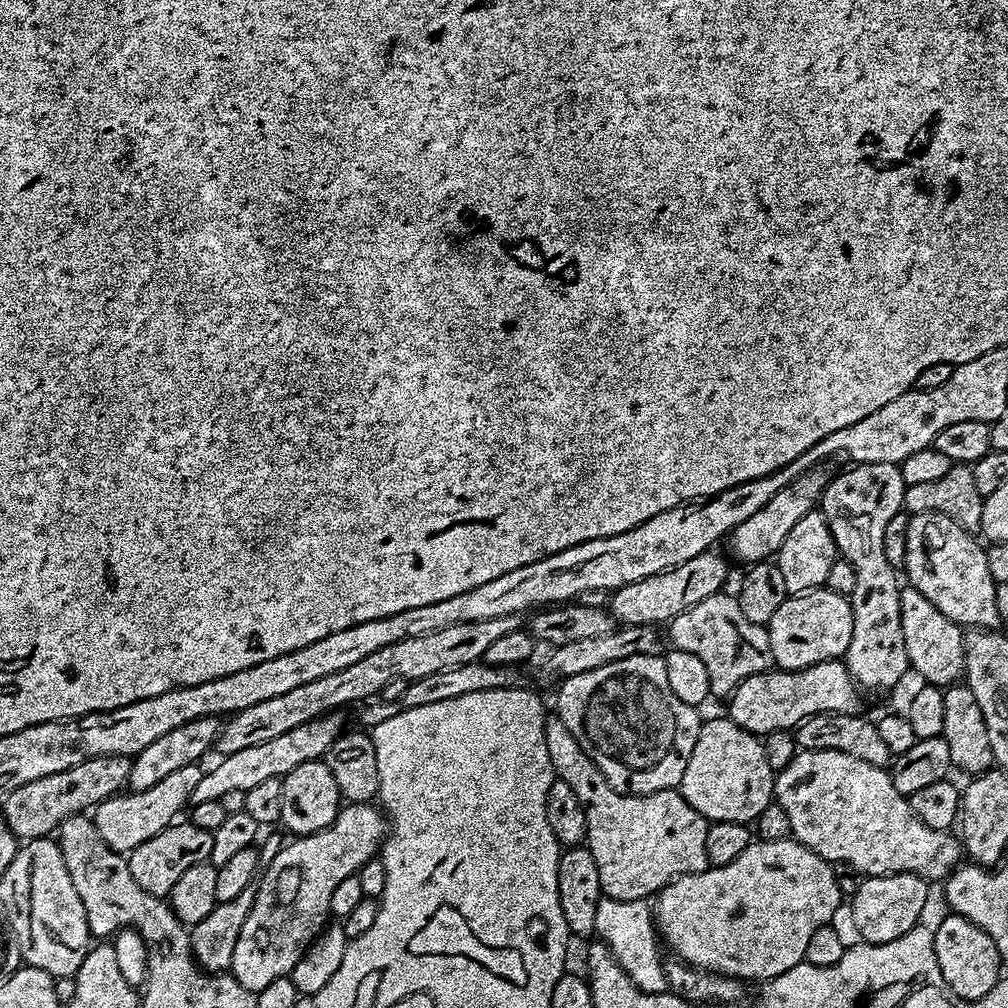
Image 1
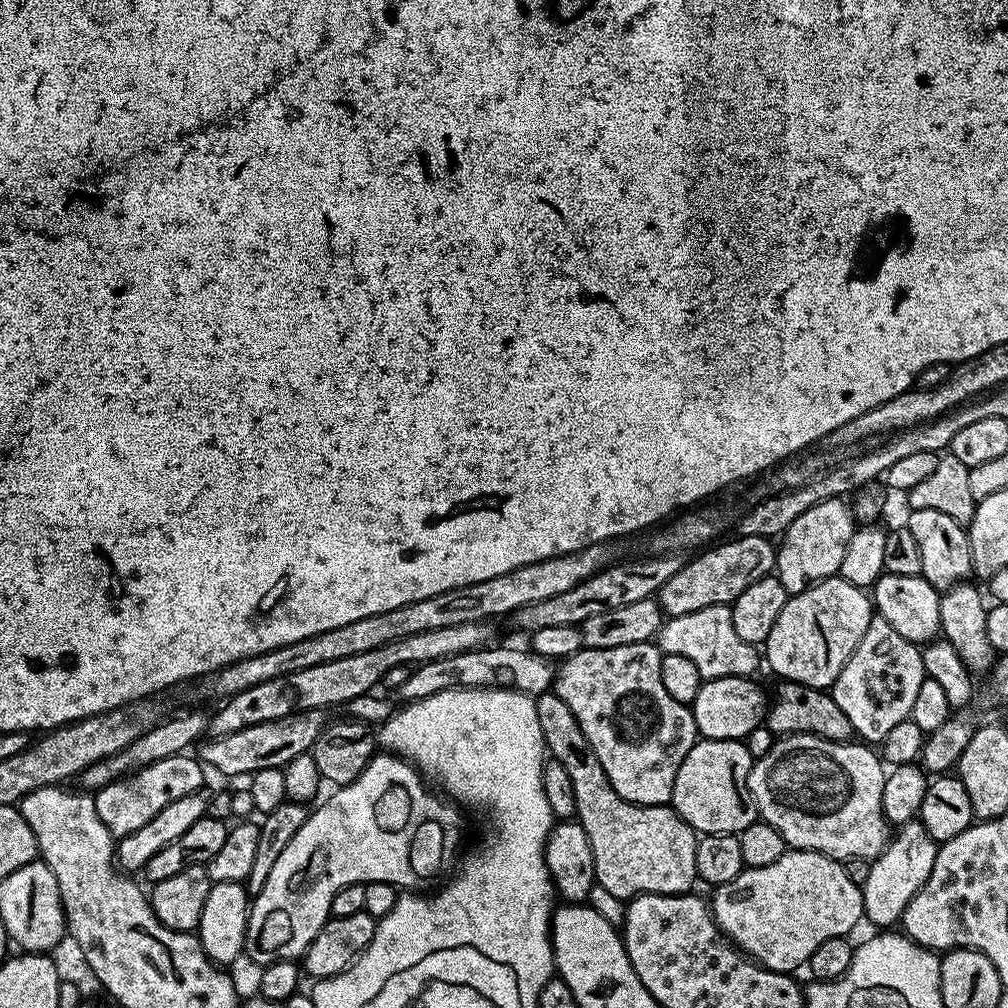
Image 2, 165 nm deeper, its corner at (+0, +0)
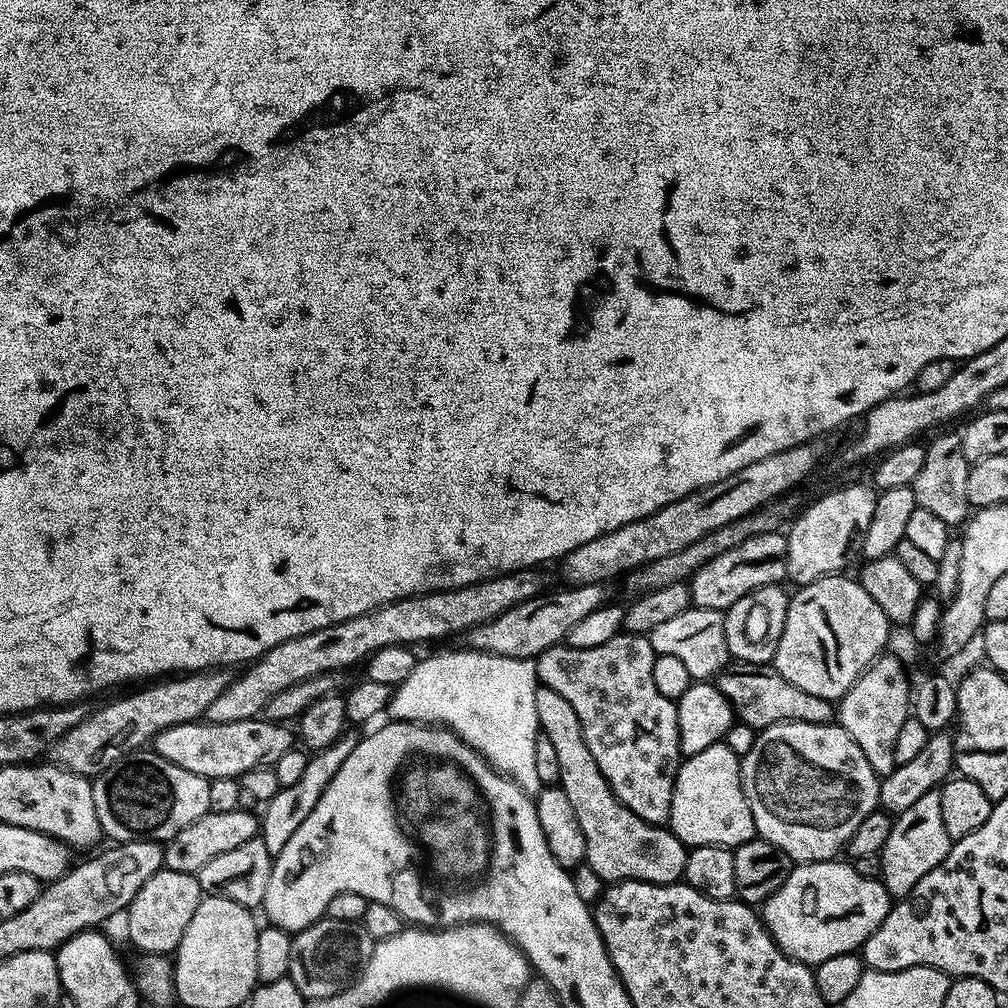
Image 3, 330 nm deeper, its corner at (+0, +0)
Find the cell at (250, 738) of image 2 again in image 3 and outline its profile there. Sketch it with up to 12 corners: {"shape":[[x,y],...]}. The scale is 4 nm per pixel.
{"shape":[[198,719],[150,744],[208,781],[276,765],[287,723]]}

